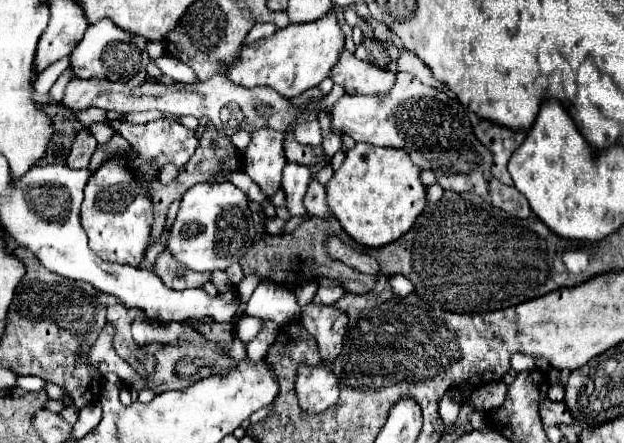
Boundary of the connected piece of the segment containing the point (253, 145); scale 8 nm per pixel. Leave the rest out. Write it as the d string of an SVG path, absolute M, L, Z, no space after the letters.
M271 129L255 131L247 145L245 173L259 185L265 197L273 197L281 189L281 171L285 165L283 133Z

